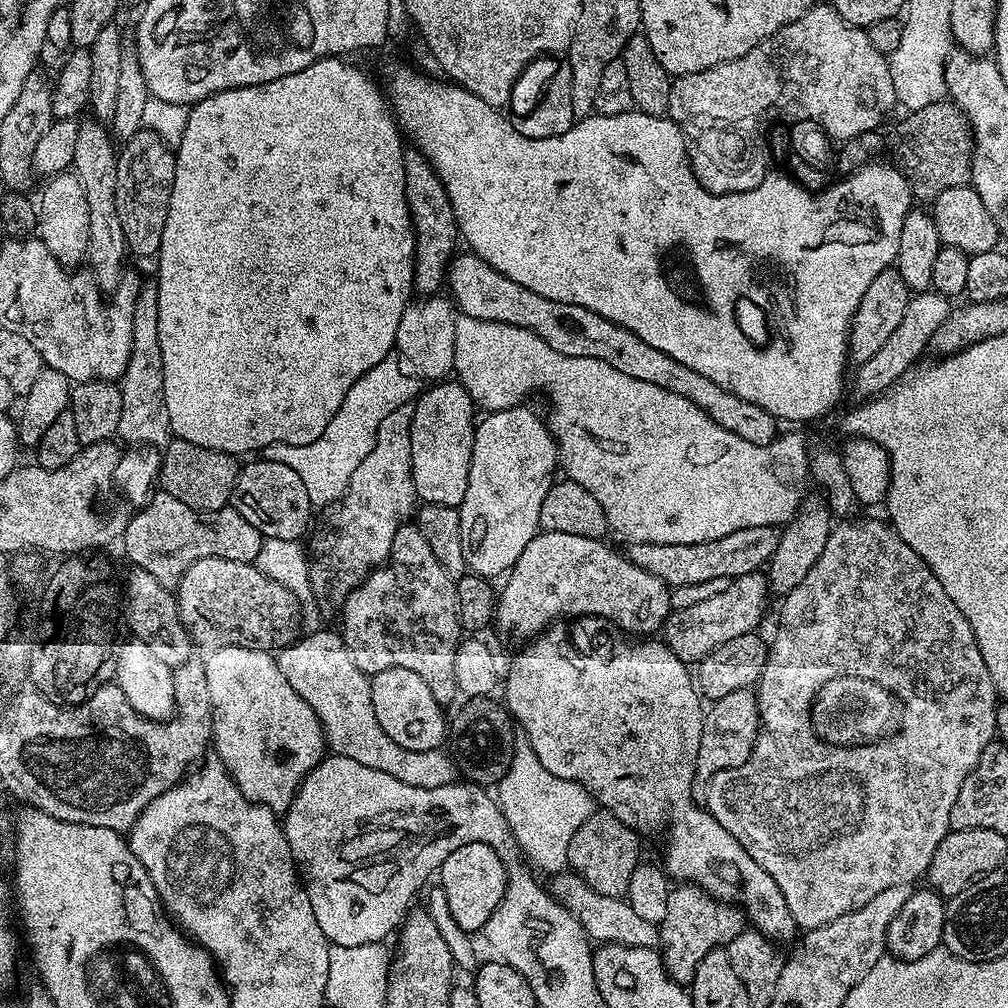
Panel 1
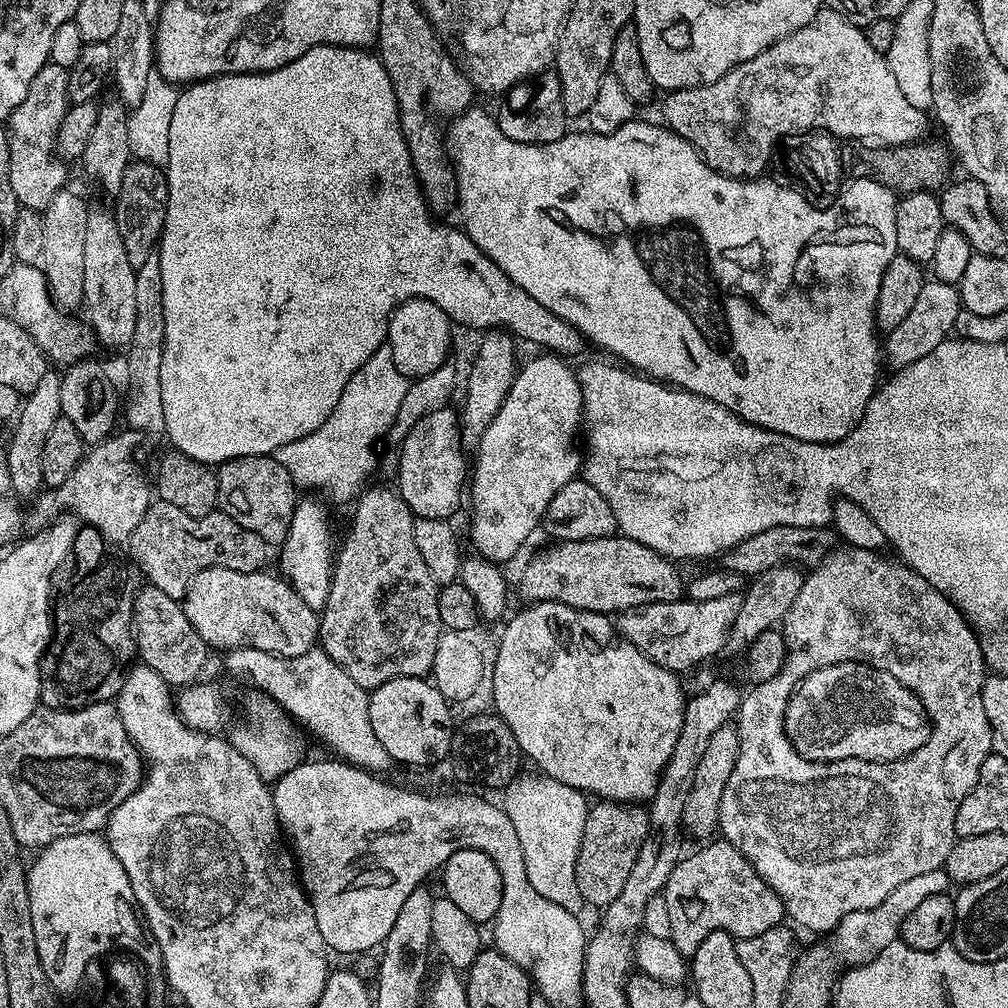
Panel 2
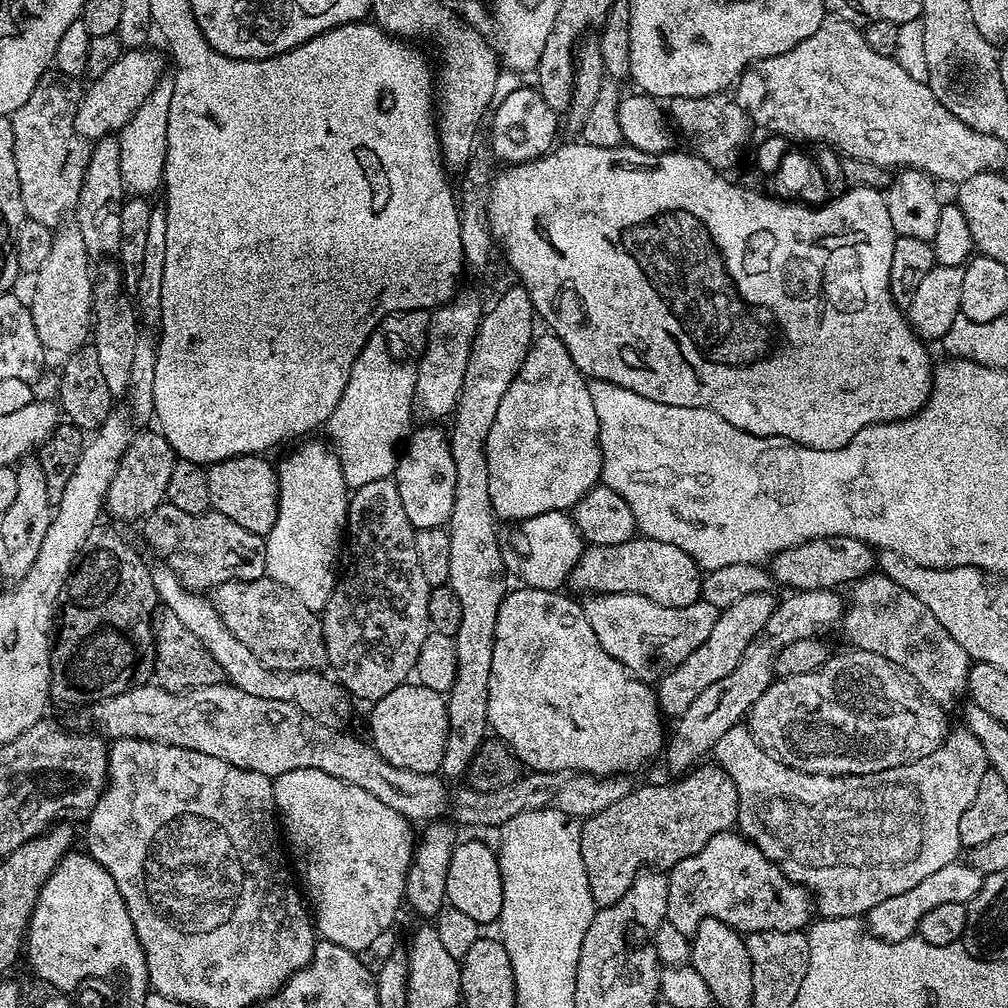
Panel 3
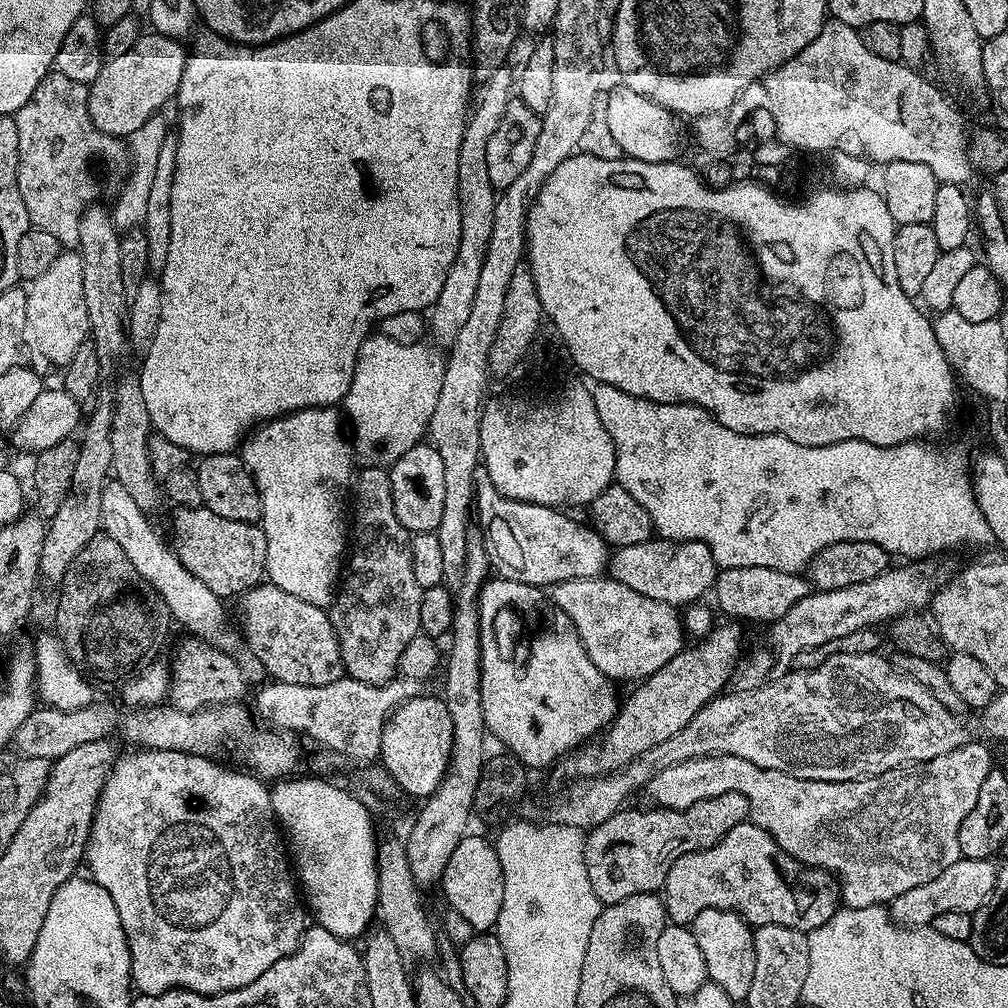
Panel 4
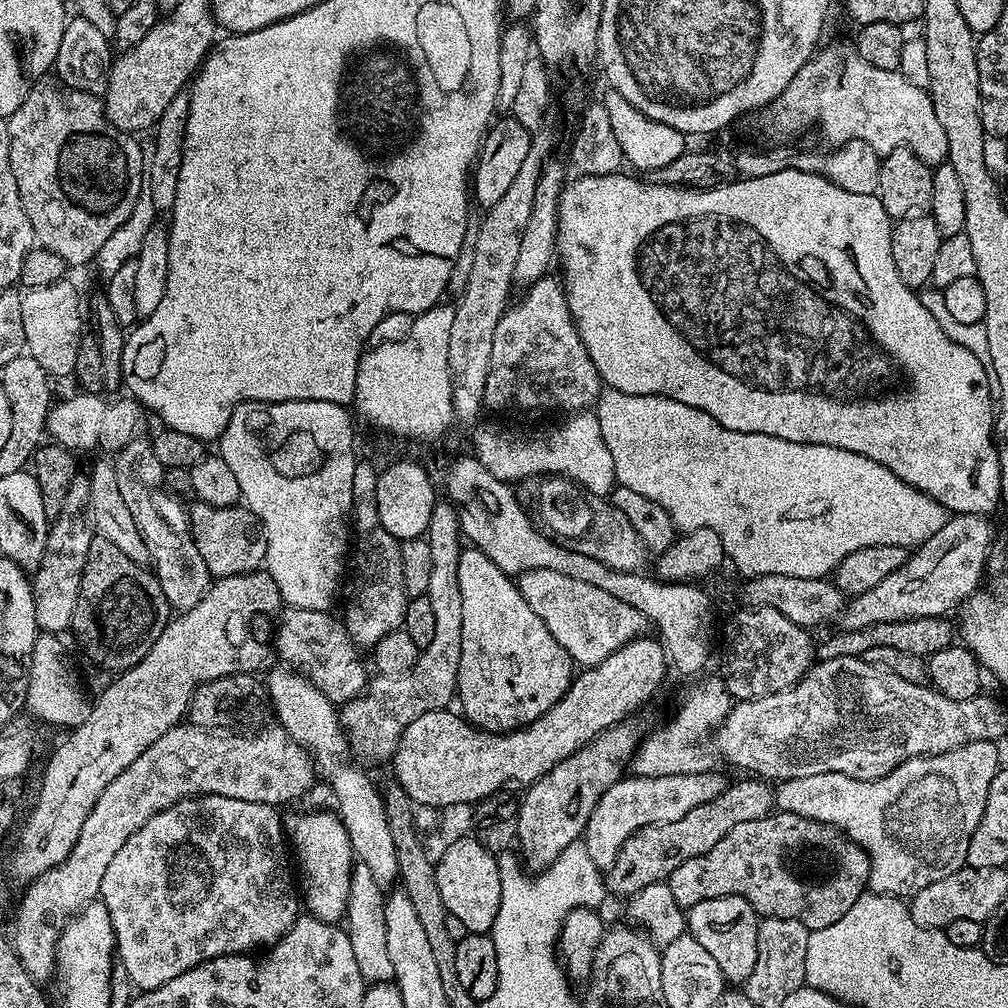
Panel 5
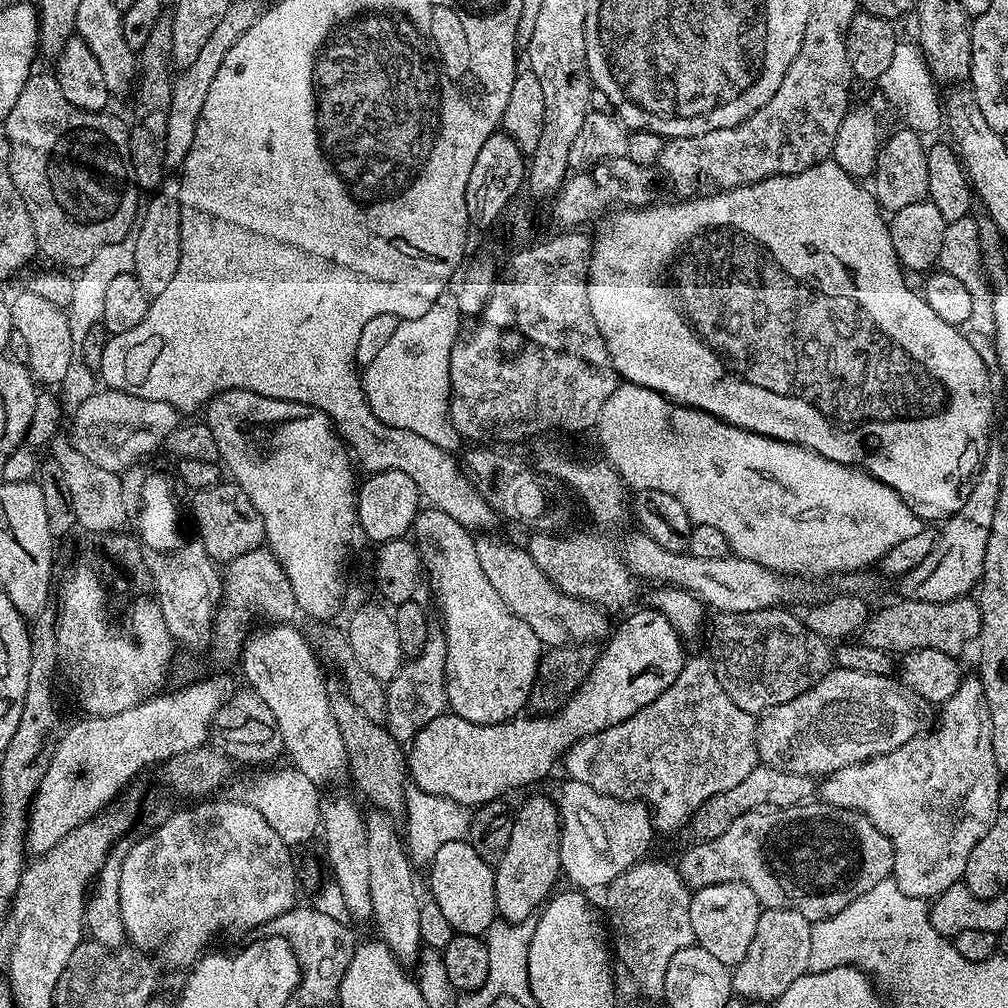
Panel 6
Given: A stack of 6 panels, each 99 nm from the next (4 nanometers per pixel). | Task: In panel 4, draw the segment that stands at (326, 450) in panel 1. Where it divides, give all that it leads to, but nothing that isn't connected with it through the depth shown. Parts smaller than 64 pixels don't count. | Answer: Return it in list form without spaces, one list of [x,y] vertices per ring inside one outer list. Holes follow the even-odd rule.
[[[382,334],[364,339],[342,408],[347,423],[348,420],[352,423],[355,455],[359,459],[361,456],[365,465],[391,466],[406,450],[425,439],[430,414],[434,414],[434,406],[438,406],[444,366],[441,353],[439,356],[428,342],[403,344]]]

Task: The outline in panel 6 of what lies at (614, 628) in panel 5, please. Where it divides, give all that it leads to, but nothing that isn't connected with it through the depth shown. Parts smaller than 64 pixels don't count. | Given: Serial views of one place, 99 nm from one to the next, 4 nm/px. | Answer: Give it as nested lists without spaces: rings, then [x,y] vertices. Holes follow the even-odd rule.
[[[480,534],[475,537],[478,562],[482,562],[482,570],[486,578],[490,578],[490,586],[498,590],[498,598],[512,611],[522,618],[534,634],[538,634],[541,645],[558,648],[569,642],[573,644],[595,645],[595,640],[603,641],[609,635],[609,613],[573,596],[560,592],[549,580],[530,554],[523,547],[515,548],[504,540],[495,540],[492,534]]]

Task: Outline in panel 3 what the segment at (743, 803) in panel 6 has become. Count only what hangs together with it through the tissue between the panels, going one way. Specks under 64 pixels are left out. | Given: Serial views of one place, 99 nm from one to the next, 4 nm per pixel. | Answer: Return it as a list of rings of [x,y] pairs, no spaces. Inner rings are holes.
[[[708,762],[687,773],[677,784],[644,784],[633,787],[626,798],[618,798],[614,806],[606,806],[598,814],[587,817],[580,825],[580,849],[586,866],[586,878],[590,882],[590,894],[597,909],[610,906],[630,890],[634,878],[649,866],[671,866],[690,854],[698,854],[710,838],[729,831],[736,824],[738,814],[738,790],[727,772],[715,763]]]

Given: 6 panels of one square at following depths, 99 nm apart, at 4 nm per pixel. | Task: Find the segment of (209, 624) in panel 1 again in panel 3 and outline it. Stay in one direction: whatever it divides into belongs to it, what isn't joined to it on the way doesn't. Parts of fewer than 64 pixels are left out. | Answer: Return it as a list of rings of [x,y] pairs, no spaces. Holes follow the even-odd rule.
[[[267,578],[231,580],[219,584],[211,593],[210,599],[220,615],[220,621],[235,634],[238,642],[243,642],[250,649],[250,654],[257,656],[268,668],[276,672],[314,672],[327,665],[328,655],[321,617],[306,606],[302,606],[302,602],[298,602],[298,598],[294,598],[294,594],[286,590],[286,586]]]

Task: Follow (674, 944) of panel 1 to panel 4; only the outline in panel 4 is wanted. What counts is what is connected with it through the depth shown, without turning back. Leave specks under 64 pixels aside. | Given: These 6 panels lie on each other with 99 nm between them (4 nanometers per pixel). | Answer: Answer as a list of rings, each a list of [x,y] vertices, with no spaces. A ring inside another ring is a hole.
[[[745,822],[734,826],[730,834],[726,834],[714,846],[706,850],[698,850],[690,854],[682,854],[670,866],[670,874],[666,874],[666,882],[662,889],[662,899],[667,919],[674,924],[691,925],[702,910],[730,910],[736,912],[746,923],[761,928],[762,926],[790,926],[802,933],[814,931],[818,926],[830,922],[830,918],[842,907],[840,899],[840,882],[825,868],[810,868],[799,864],[766,830],[756,824]]]

